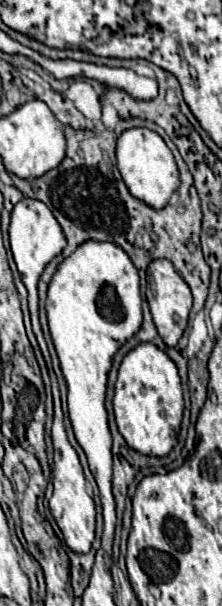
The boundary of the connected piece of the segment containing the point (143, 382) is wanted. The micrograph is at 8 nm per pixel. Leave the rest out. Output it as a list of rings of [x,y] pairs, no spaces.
[[[153,343],[137,345],[119,367],[113,409],[117,429],[133,451],[151,457],[169,455],[177,443],[183,417],[183,389],[175,363]]]

